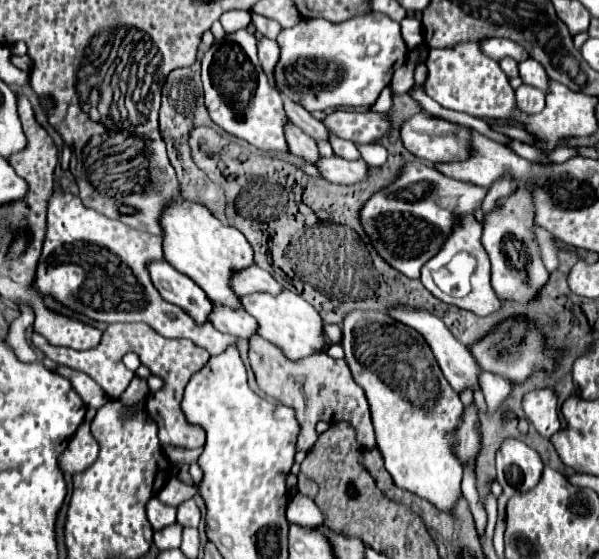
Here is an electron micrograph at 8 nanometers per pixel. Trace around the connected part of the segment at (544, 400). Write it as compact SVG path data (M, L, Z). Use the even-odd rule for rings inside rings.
M536 390L524 396L524 412L534 424L536 432L550 438L554 432L558 432L561 421L558 419L558 396L554 390Z

